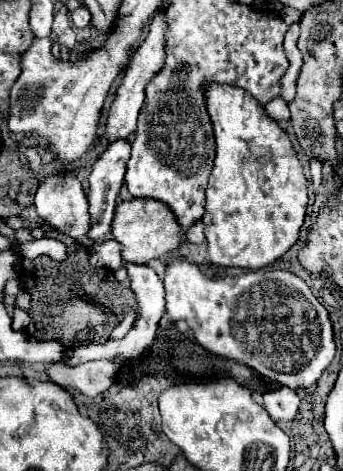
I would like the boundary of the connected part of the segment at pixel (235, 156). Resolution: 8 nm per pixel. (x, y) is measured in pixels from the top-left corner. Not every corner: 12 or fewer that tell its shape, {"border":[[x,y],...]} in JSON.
{"border":[[210,84],[202,218],[216,266],[296,244],[308,184],[250,92]]}

